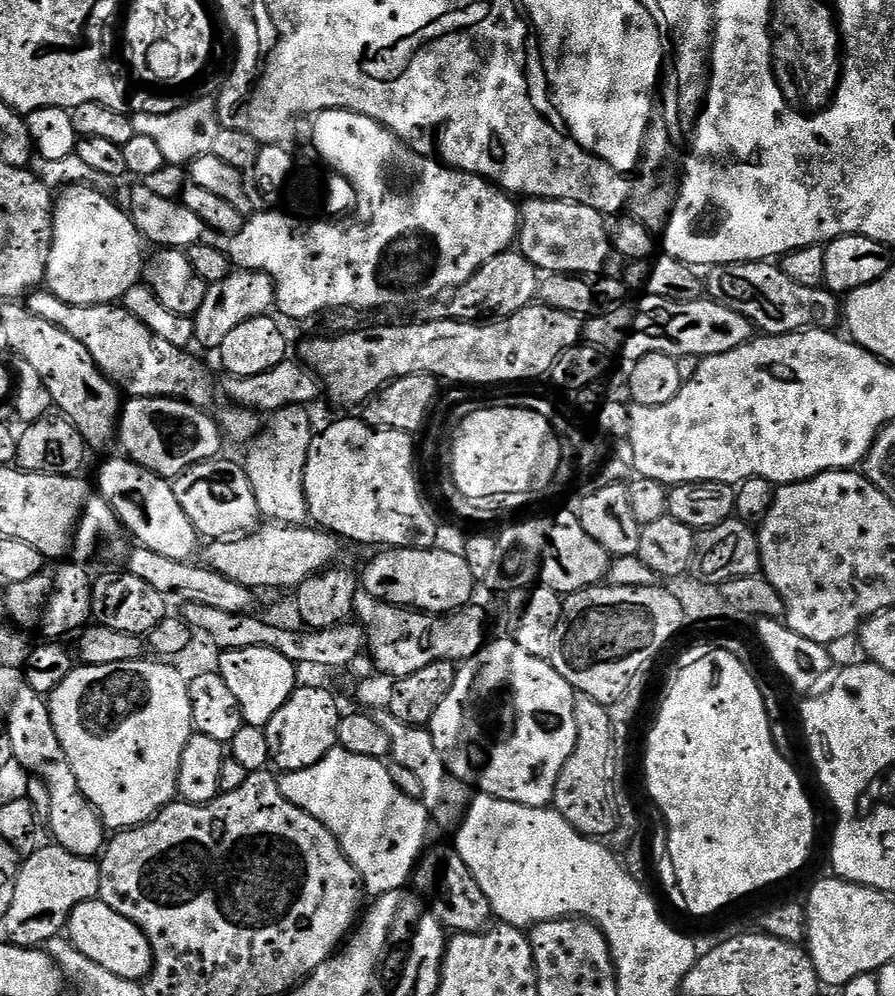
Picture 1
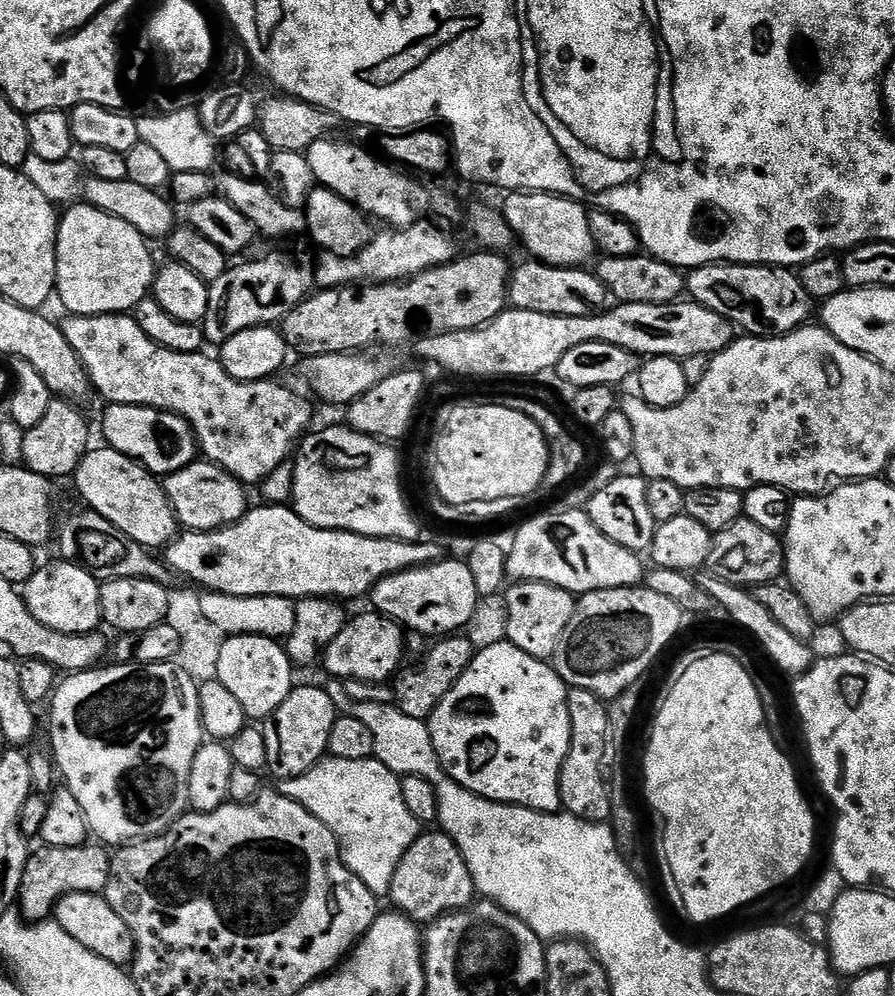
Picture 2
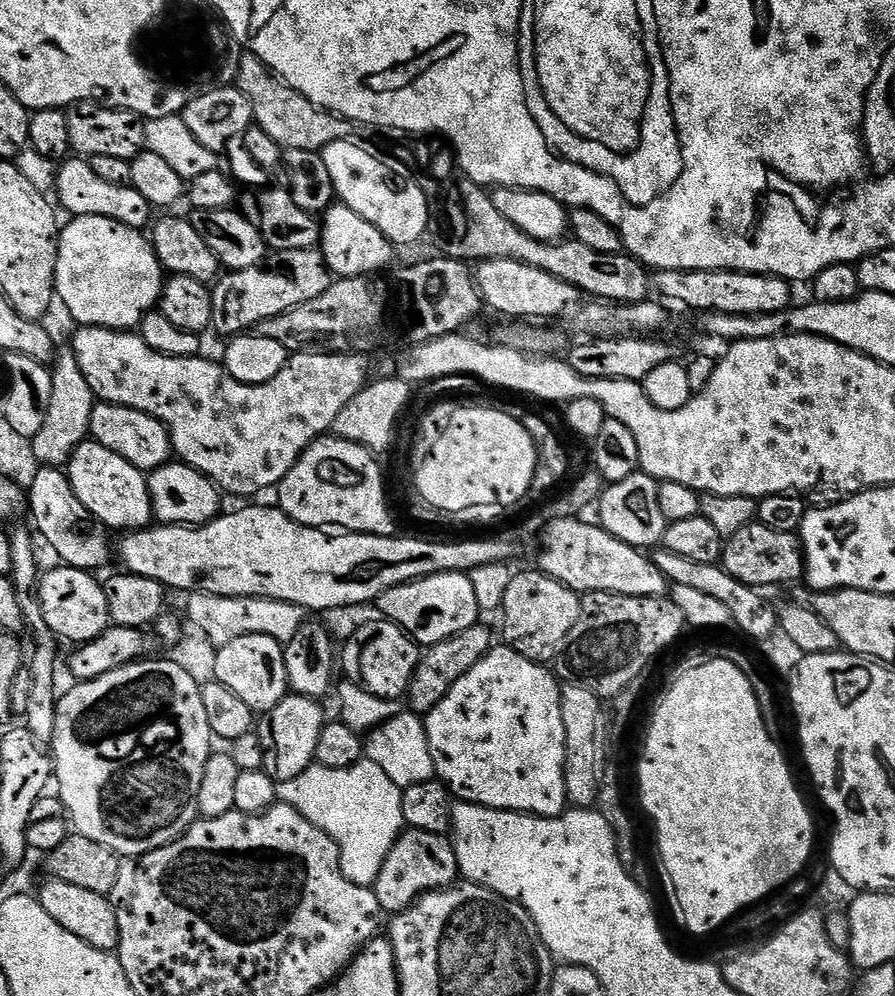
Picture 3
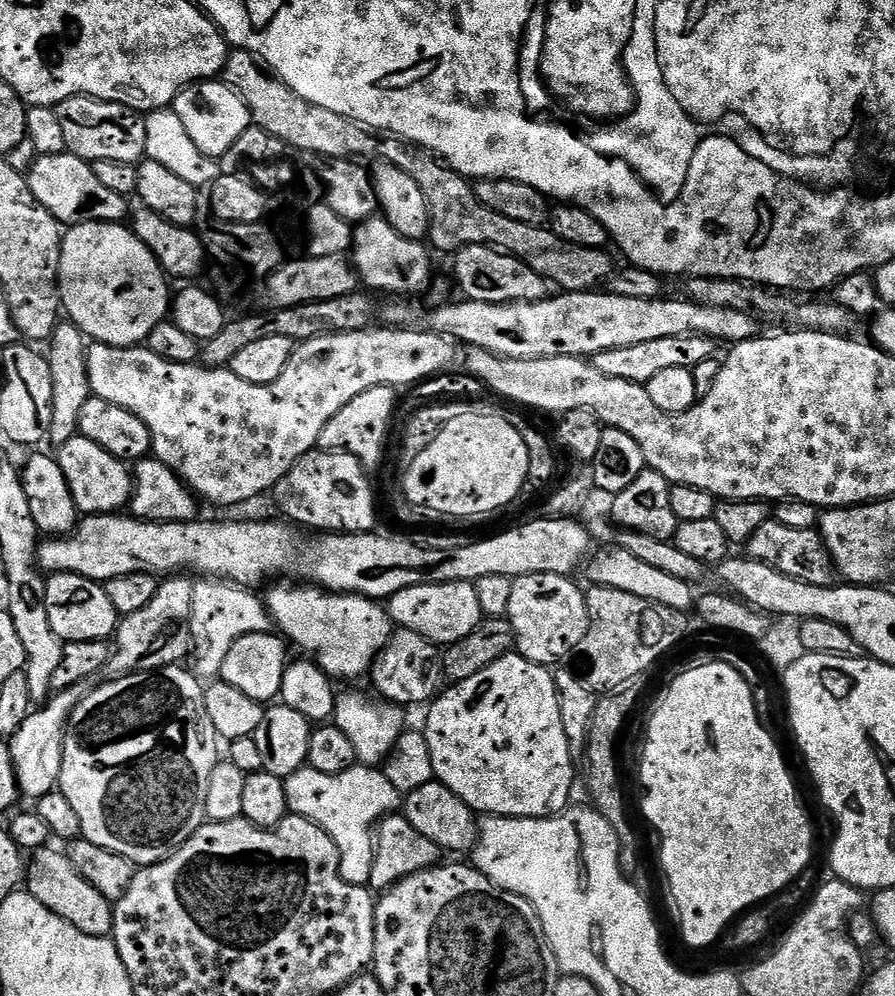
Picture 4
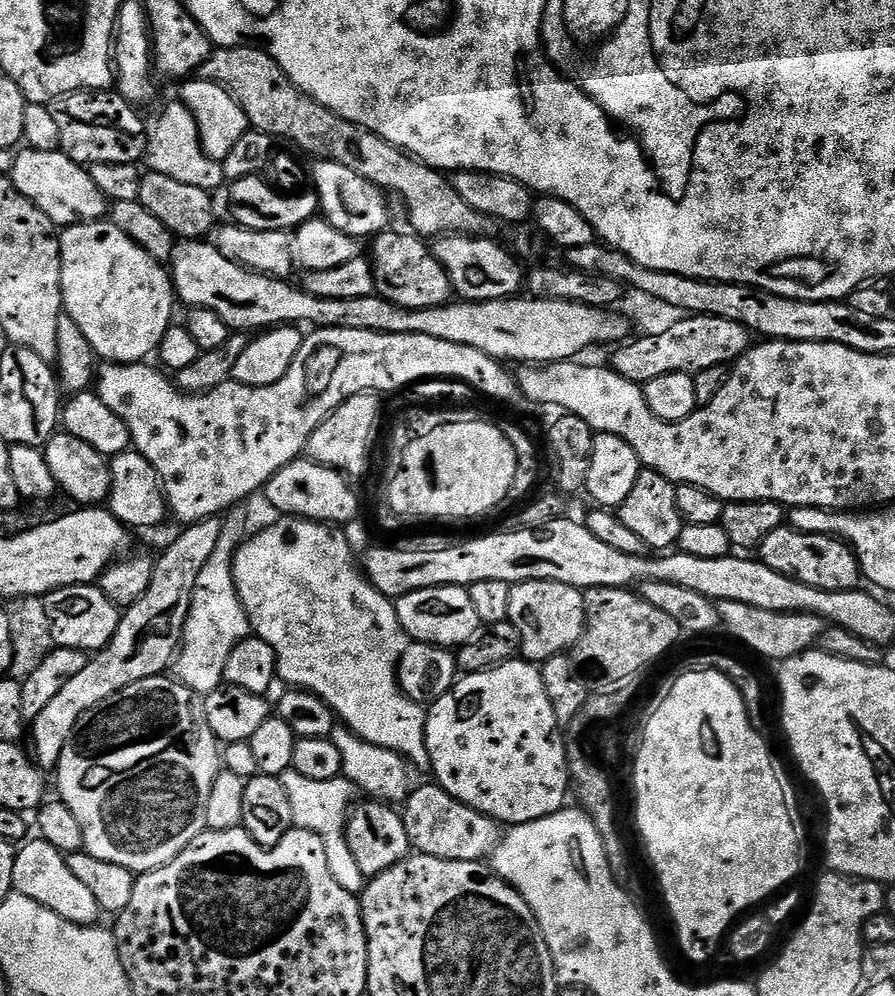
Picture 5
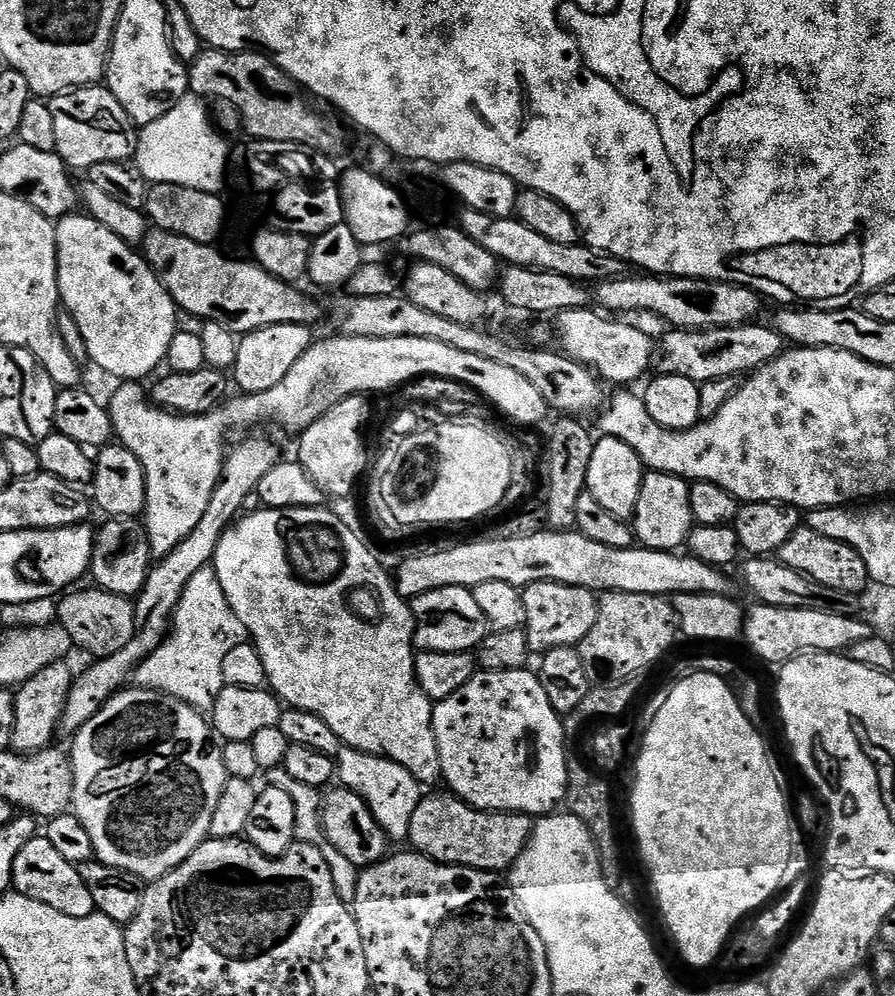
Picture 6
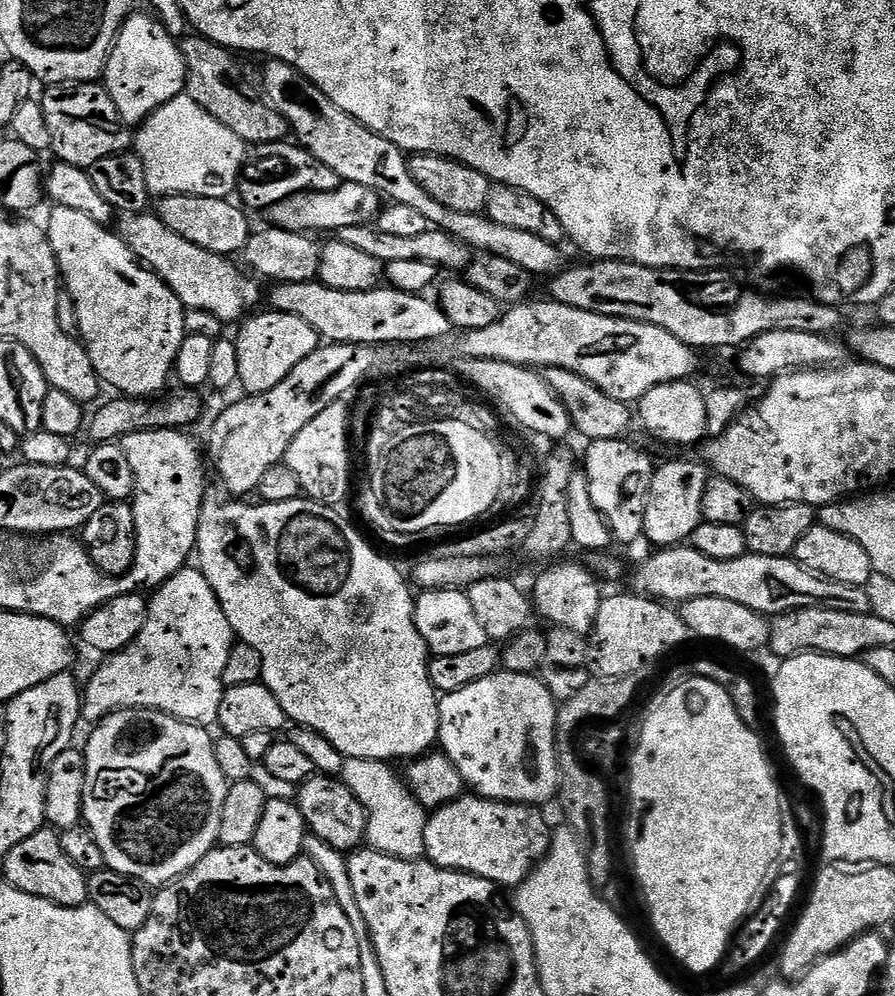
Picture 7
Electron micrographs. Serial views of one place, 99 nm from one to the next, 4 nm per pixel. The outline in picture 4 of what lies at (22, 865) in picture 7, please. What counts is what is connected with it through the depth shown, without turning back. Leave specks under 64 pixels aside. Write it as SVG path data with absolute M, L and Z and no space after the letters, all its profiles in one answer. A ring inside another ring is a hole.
M45 846L35 849L31 856L32 861L26 864L26 891L38 898L46 910L70 922L74 930L82 930L82 934L91 936L111 937L114 926L113 901L106 899L90 881L81 877L63 851L55 852L52 846Z

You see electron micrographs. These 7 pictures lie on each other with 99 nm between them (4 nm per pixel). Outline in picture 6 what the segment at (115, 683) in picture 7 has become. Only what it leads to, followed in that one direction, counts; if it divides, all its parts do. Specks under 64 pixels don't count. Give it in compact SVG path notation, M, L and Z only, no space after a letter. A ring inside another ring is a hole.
M215 567L198 570L176 607L170 621L170 631L164 641L136 667L134 680L141 688L165 692L197 710L210 710L218 694L226 687L222 674L222 661L230 655L234 646L242 646L249 639L246 626L242 626L238 614L230 610L226 594L222 594L222 582L218 582Z

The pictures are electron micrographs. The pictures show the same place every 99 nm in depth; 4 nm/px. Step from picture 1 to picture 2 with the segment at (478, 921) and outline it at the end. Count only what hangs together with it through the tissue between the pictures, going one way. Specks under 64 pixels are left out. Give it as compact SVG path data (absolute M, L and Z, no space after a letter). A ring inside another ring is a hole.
M428 830L418 837L410 850L406 850L402 862L398 862L387 899L392 900L391 907L395 911L411 916L417 925L427 926L450 912L471 908L477 896L474 878L455 841L444 831Z

